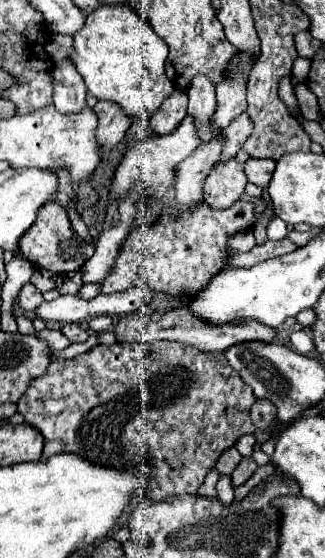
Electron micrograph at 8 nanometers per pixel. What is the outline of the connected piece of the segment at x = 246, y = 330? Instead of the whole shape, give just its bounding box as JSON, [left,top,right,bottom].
[115,308,275,352]

